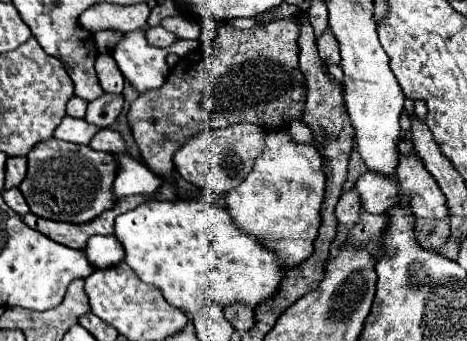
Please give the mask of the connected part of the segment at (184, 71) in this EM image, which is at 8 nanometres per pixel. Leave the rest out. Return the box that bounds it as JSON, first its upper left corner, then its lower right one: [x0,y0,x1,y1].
[23,18,307,250]

